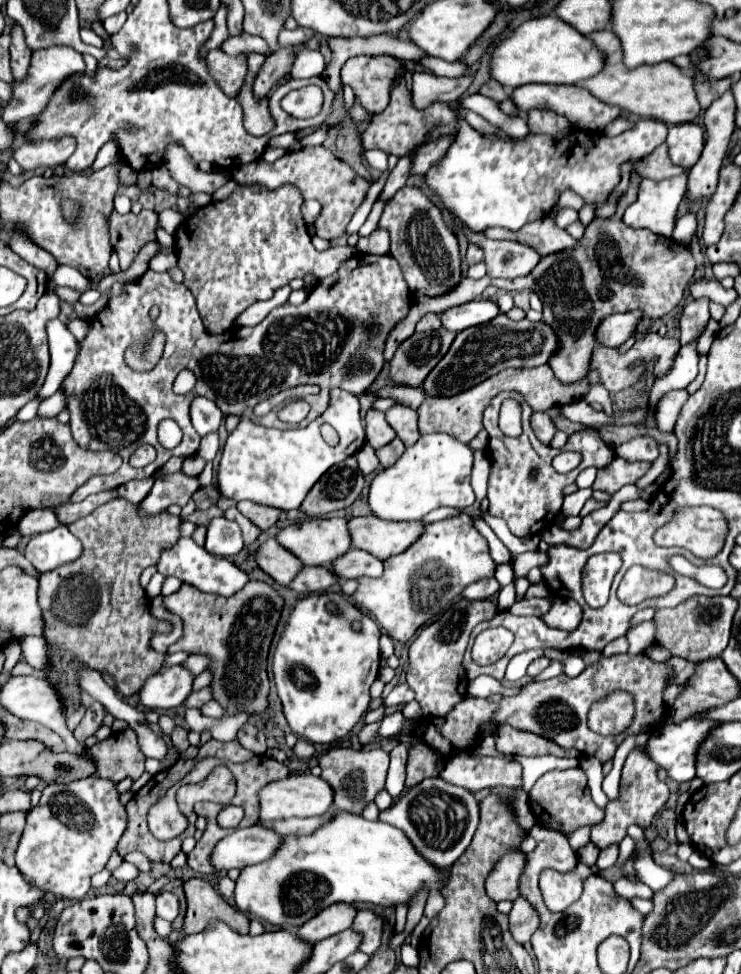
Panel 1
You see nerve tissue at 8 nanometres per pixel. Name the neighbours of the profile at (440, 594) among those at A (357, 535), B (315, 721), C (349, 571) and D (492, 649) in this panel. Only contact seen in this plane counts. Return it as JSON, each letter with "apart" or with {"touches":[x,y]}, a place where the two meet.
{"A":{"touches":[408,546]},"B":{"touches":[367,613]},"C":{"touches":[374,577]},"D":"apart"}

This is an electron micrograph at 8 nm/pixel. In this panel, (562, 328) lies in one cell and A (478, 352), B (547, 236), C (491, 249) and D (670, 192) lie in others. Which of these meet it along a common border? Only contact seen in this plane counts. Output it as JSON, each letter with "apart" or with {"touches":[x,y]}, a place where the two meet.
{"A":{"touches":[557,339]},"B":{"touches":[561,250]},"C":{"touches":[534,267]},"D":{"touches":[643,228]}}

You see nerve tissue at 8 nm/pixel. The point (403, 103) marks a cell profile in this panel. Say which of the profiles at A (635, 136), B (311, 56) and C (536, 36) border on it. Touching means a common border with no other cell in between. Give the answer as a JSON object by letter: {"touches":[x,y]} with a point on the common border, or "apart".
{"A":{"touches":[457,126]},"B":"apart","C":"apart"}

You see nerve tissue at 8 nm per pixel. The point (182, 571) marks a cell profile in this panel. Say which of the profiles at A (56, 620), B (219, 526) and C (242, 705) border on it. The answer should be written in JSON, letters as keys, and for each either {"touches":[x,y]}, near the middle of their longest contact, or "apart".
{"A":{"touches":[166,548]},"B":{"touches":[214,554]},"C":{"touches":[215,593]}}

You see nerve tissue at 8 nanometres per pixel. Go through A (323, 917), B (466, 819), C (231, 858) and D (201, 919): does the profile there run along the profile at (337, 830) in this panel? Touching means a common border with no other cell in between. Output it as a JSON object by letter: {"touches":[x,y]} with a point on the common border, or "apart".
{"A":{"touches":[324,909]},"B":{"touches":[411,843]},"C":{"touches":[265,859]},"D":{"touches":[240,910]}}

